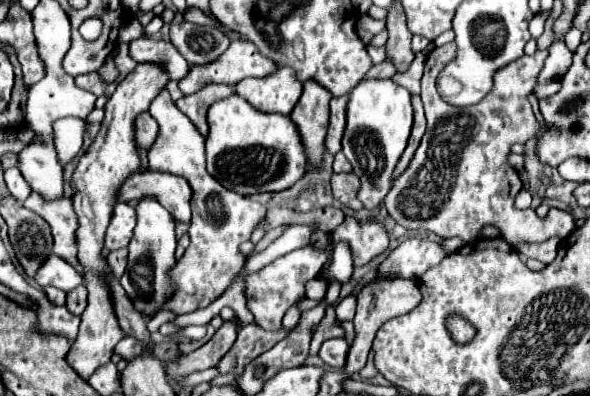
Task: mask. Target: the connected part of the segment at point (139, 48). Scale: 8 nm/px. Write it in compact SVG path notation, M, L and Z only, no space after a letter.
M147 36L129 42L129 54L135 62L161 62L163 66L167 66L173 80L181 80L189 68L189 62L177 52L171 42L153 40Z

